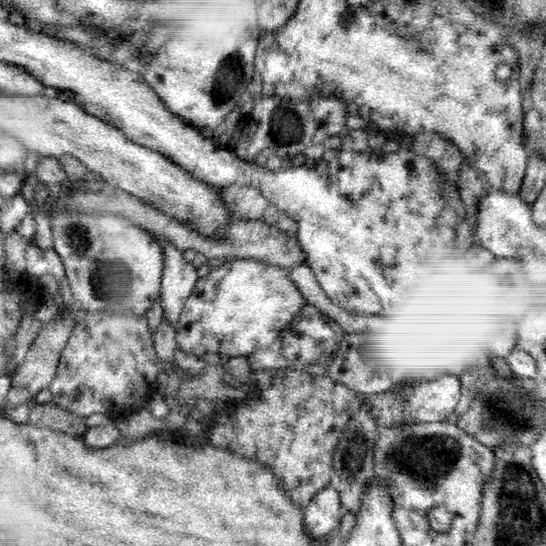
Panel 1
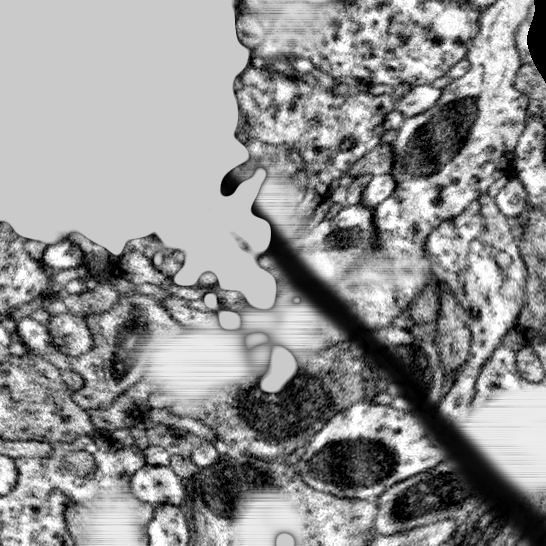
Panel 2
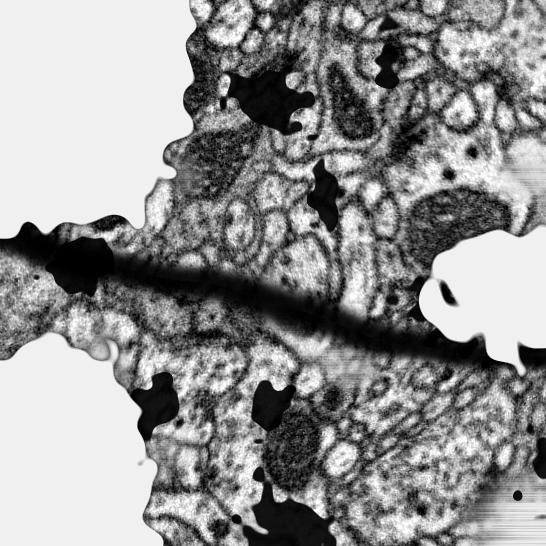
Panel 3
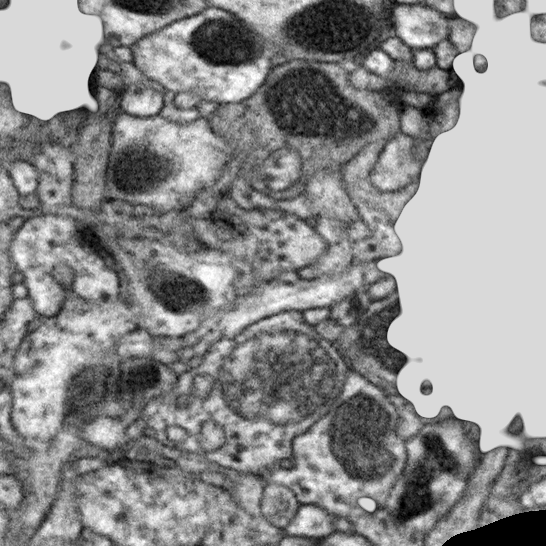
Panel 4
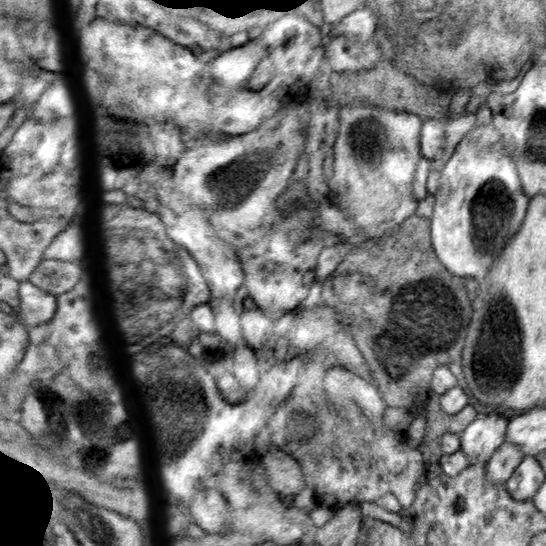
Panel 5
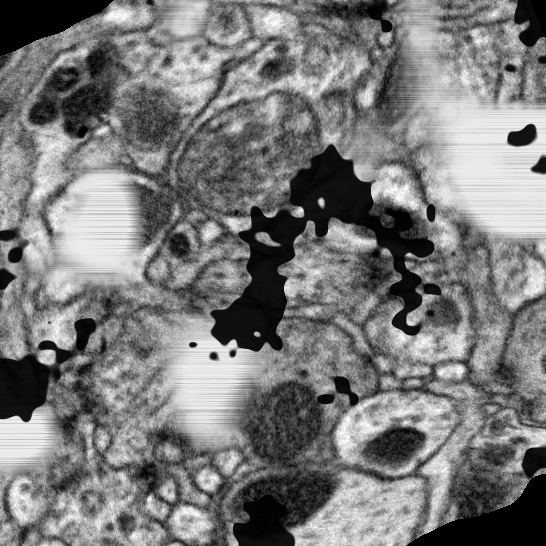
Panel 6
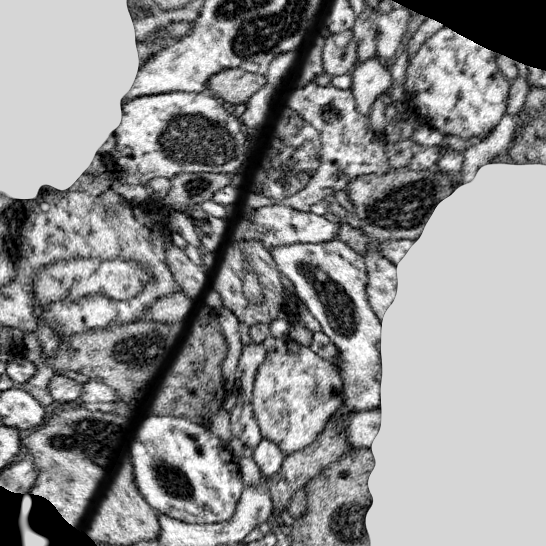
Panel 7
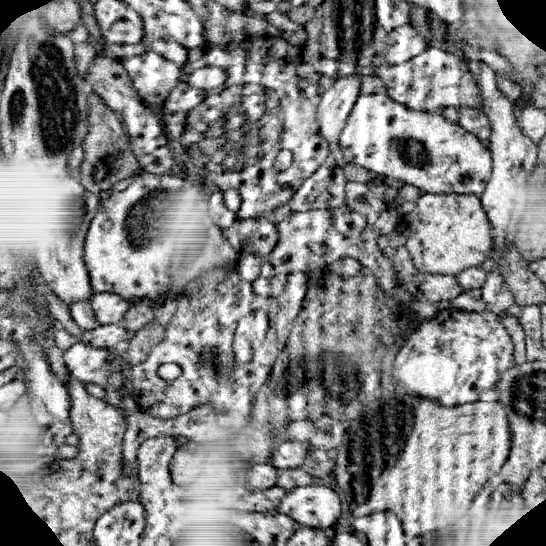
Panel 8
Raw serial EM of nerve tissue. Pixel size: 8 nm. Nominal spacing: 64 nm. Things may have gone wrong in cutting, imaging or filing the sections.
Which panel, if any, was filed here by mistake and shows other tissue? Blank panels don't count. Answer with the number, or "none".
1

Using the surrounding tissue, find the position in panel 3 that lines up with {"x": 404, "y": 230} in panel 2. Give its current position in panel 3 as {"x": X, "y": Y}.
{"x": 266, "y": 350}

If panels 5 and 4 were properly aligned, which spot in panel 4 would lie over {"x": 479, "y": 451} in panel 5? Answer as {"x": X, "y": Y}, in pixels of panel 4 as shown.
{"x": 430, "y": 26}

